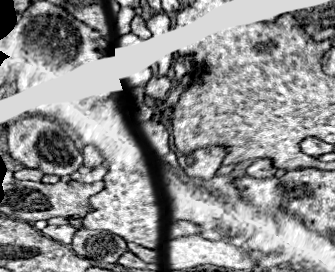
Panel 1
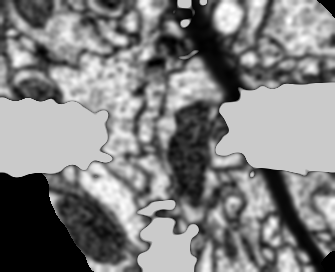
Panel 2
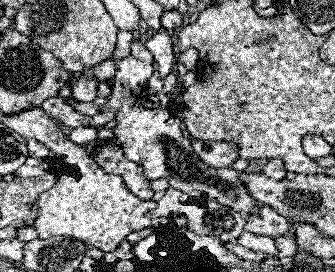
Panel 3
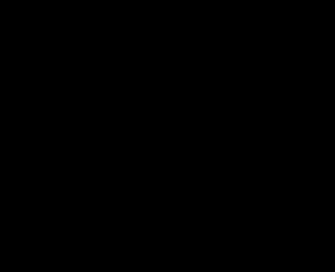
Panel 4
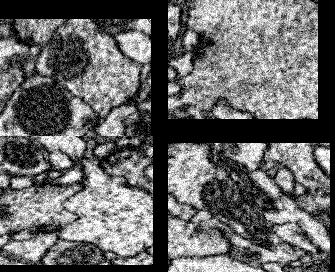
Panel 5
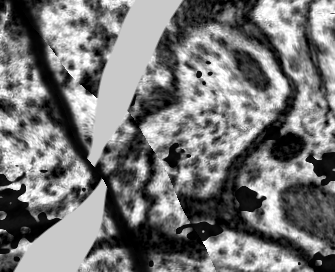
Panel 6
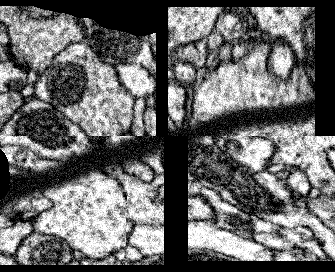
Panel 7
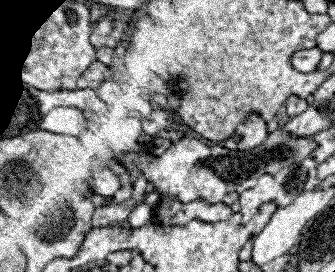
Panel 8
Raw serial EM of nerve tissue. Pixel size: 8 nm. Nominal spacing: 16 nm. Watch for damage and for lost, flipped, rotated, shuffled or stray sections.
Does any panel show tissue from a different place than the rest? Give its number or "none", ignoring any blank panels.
6

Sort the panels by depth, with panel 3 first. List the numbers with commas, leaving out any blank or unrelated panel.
3, 8, 1, 2, 7, 5

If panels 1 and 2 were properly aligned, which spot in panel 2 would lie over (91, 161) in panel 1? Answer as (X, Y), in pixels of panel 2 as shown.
(126, 24)

